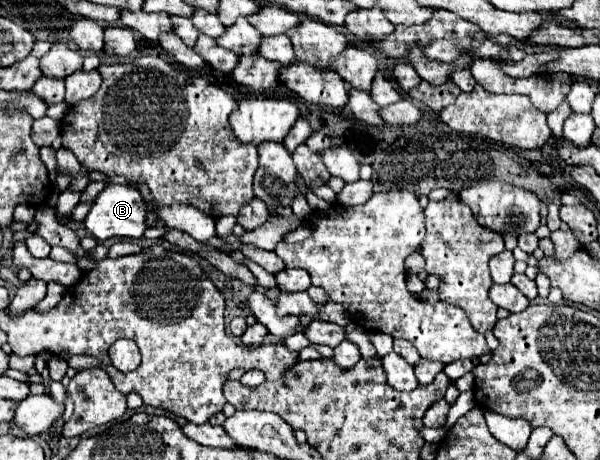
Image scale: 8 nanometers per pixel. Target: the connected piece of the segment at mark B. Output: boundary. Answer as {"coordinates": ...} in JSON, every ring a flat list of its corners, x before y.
{"coordinates":[[107,184,107,188,97,196,95,206,87,214,85,228,101,242,107,240,107,238,113,238,113,236,141,238,143,232,147,230,147,208,145,208,145,202,143,202,141,194,131,186]]}

